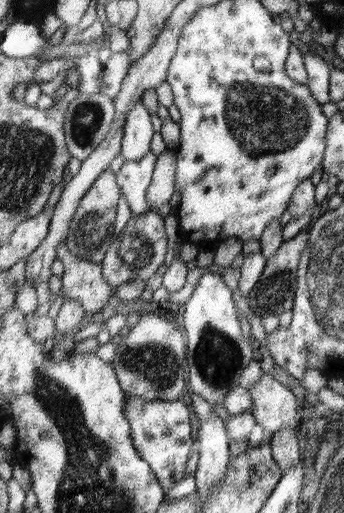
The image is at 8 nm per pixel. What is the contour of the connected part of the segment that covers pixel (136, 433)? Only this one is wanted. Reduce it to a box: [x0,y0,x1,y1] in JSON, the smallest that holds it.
[124,397,193,492]

